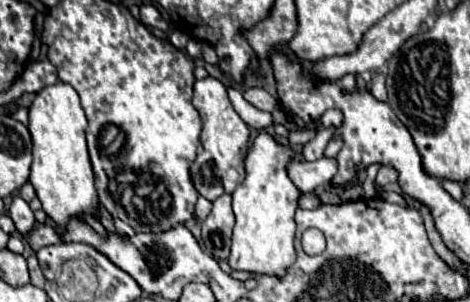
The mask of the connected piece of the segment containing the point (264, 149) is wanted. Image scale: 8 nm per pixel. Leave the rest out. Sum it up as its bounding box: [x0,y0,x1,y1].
[228,133,304,275]

